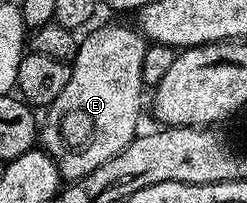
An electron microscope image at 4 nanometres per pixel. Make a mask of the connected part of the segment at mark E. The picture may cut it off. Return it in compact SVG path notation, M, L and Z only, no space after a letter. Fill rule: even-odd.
M104 25L101 29L94 30L88 38L84 37L79 42L72 65L70 83L66 83L62 95L58 95L58 99L47 106L48 118L45 121L43 118L42 121L42 148L54 159L65 182L71 183L90 175L94 167L102 167L106 159L118 155L137 136L140 104L143 103L146 92L142 75L143 57L150 45L139 29L128 25Z

